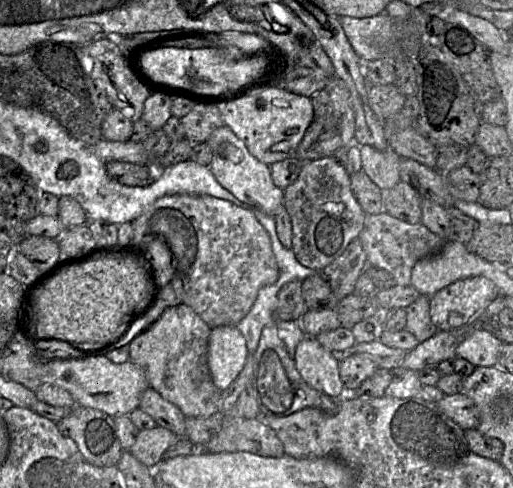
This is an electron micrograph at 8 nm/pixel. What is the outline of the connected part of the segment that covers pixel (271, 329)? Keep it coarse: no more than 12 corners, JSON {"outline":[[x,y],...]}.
{"outline":[[277,321],[262,329],[252,387],[261,416],[307,407],[333,412],[341,398],[304,381]]}

